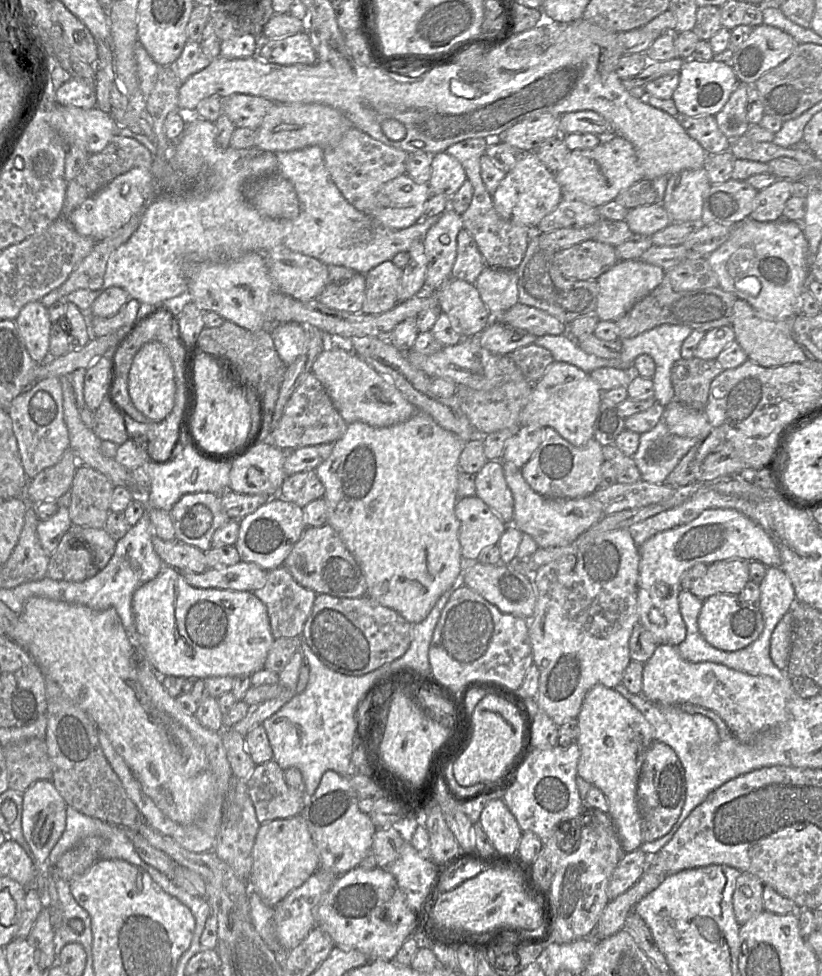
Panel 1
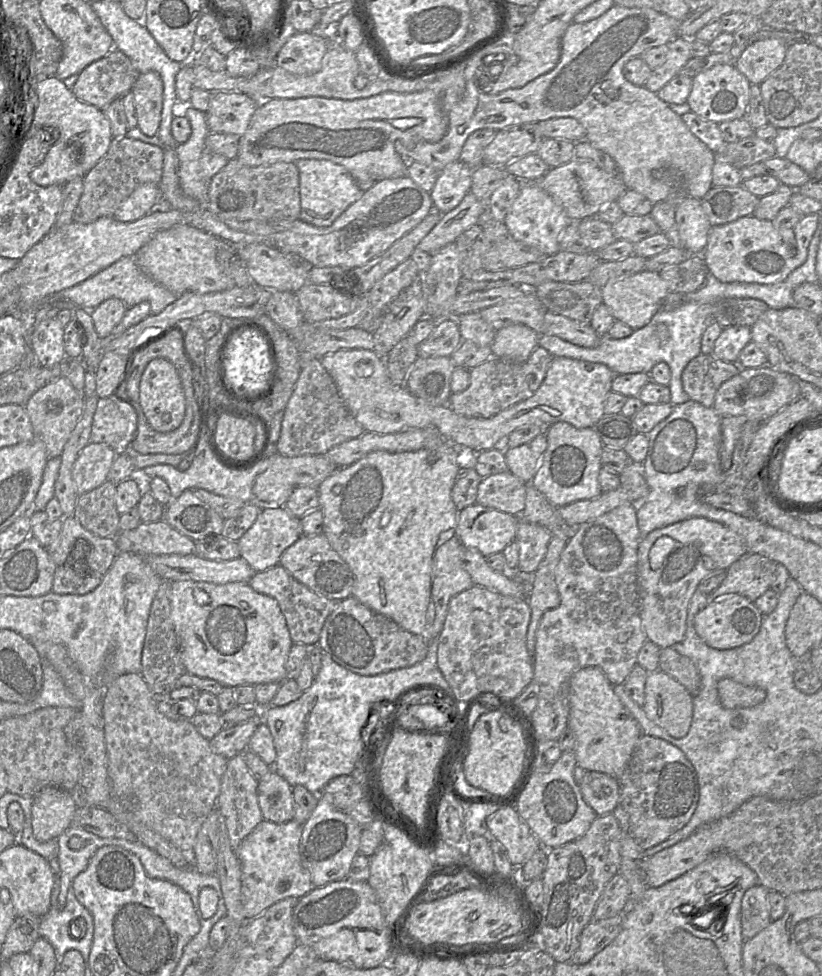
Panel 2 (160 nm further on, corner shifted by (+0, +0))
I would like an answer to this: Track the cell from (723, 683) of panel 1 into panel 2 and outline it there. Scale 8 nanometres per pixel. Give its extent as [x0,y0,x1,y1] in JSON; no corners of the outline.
[717,678,766,709]

